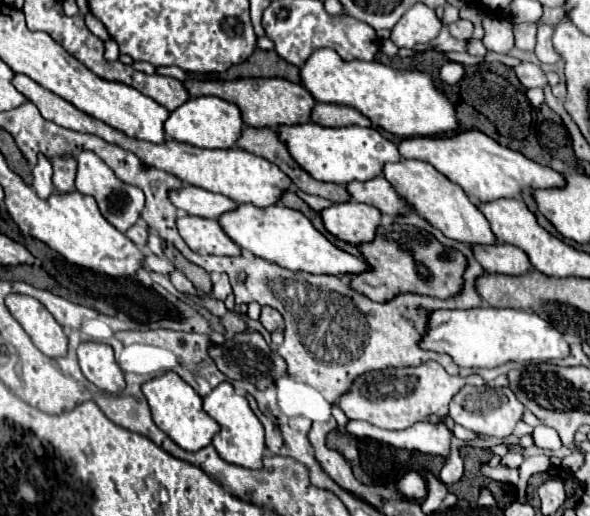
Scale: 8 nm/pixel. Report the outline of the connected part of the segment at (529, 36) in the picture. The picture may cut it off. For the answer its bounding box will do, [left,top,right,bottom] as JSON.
[515,24,535,50]

